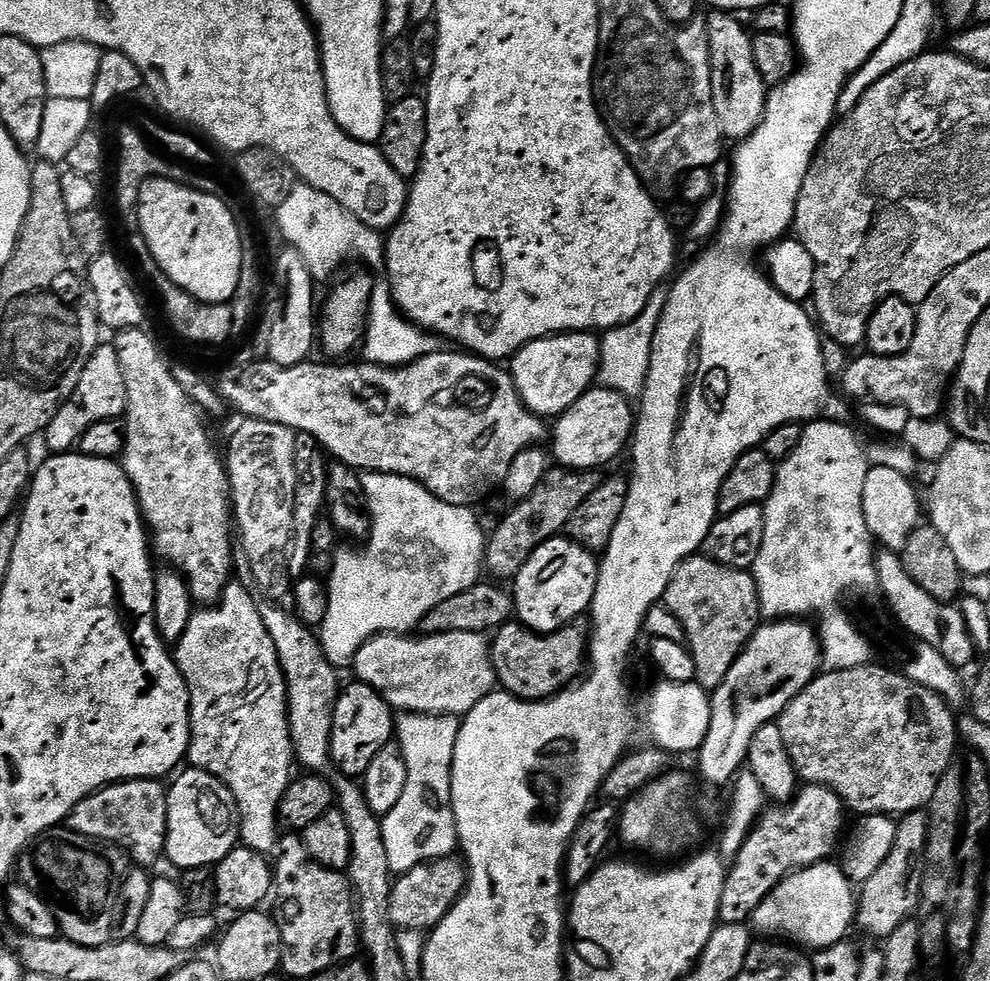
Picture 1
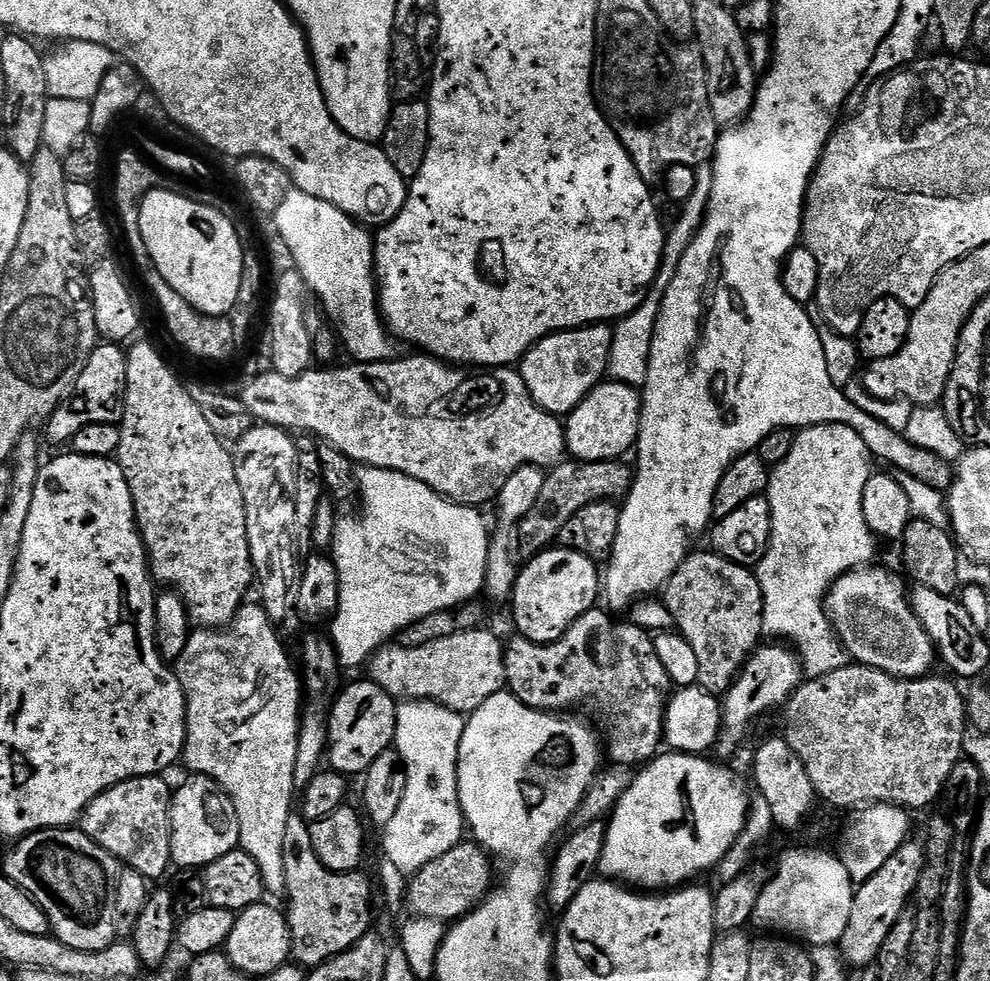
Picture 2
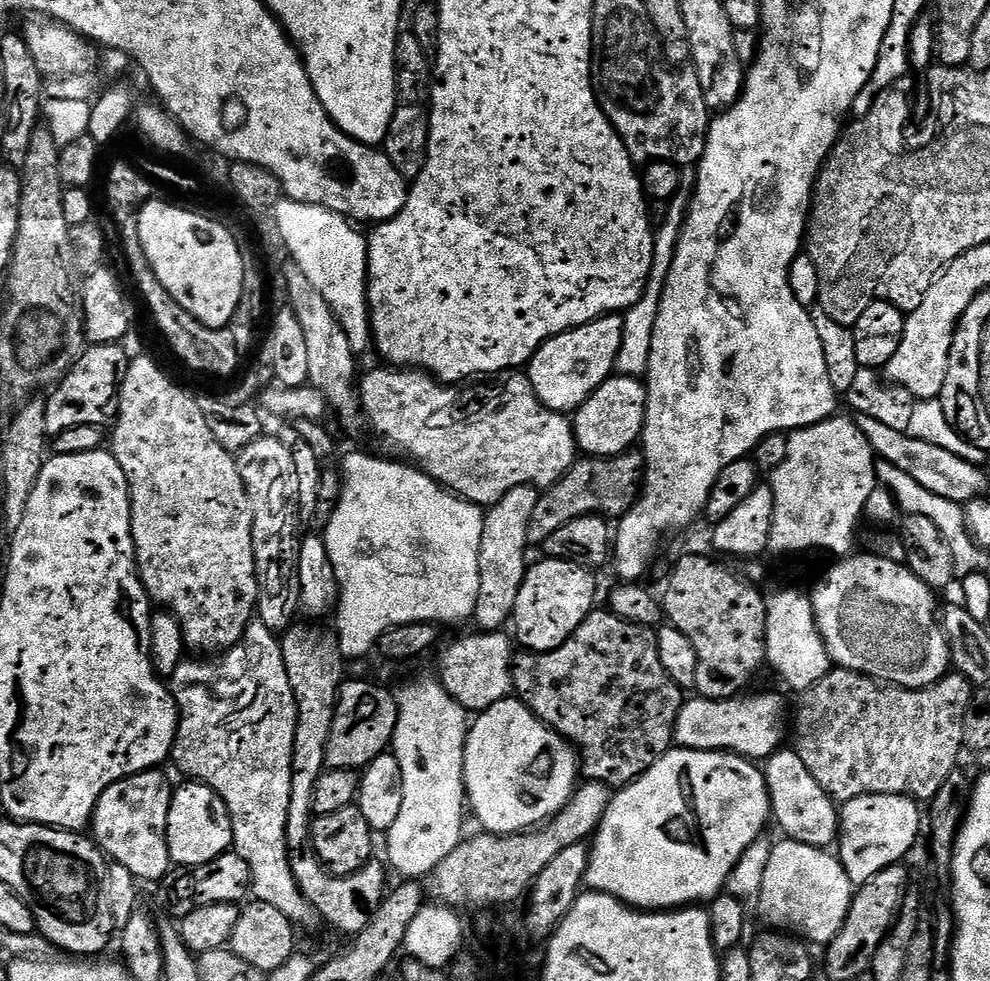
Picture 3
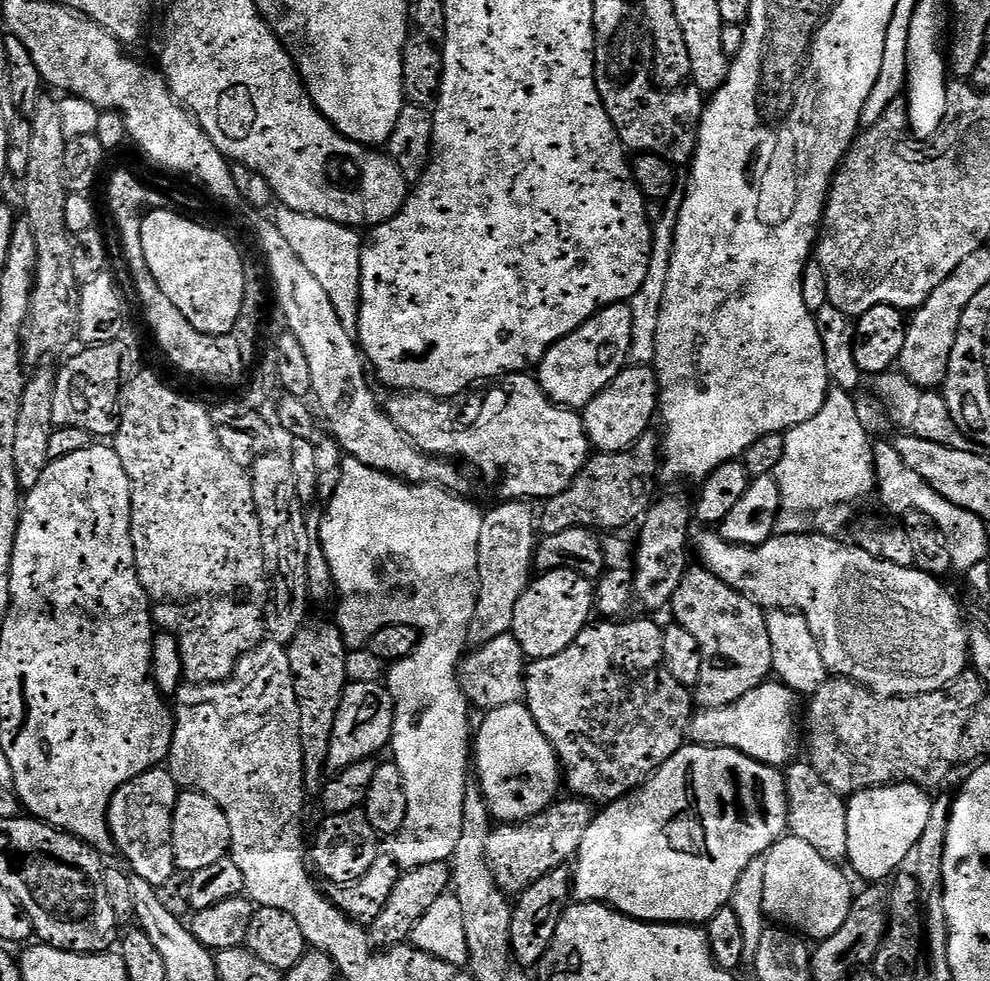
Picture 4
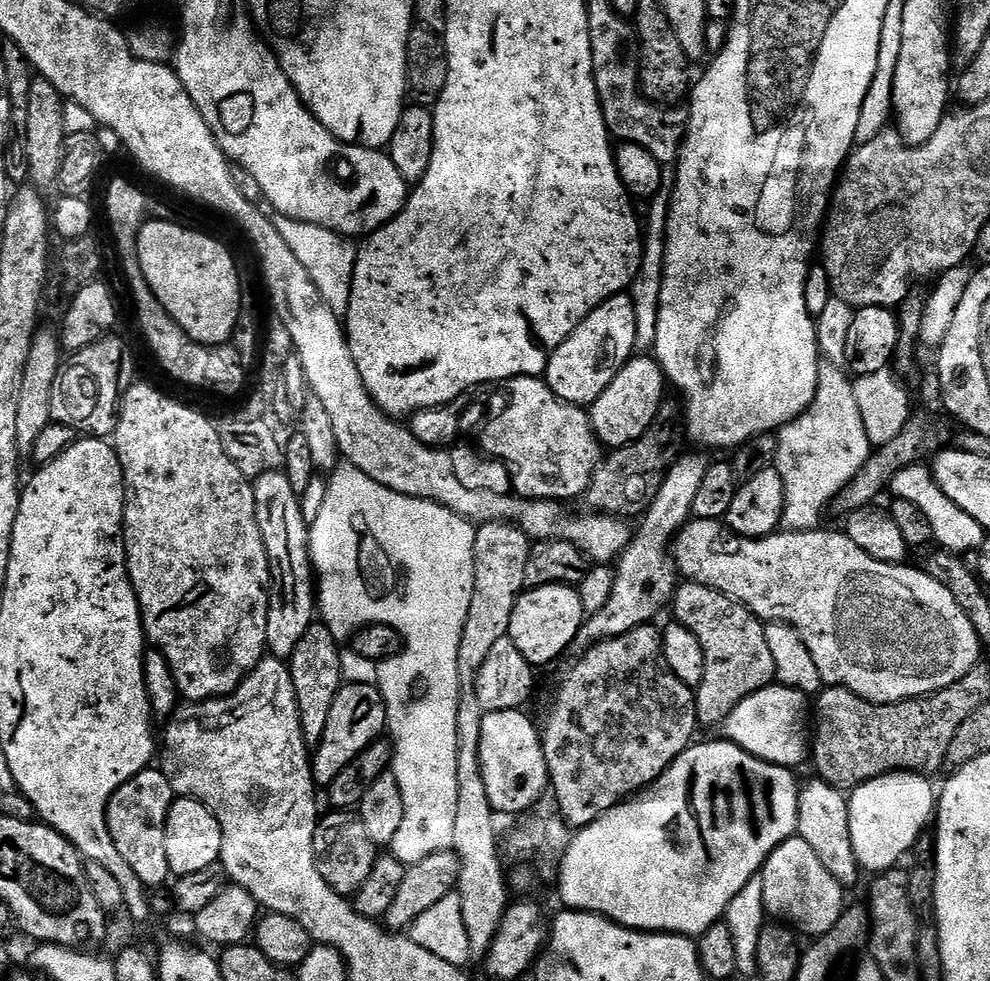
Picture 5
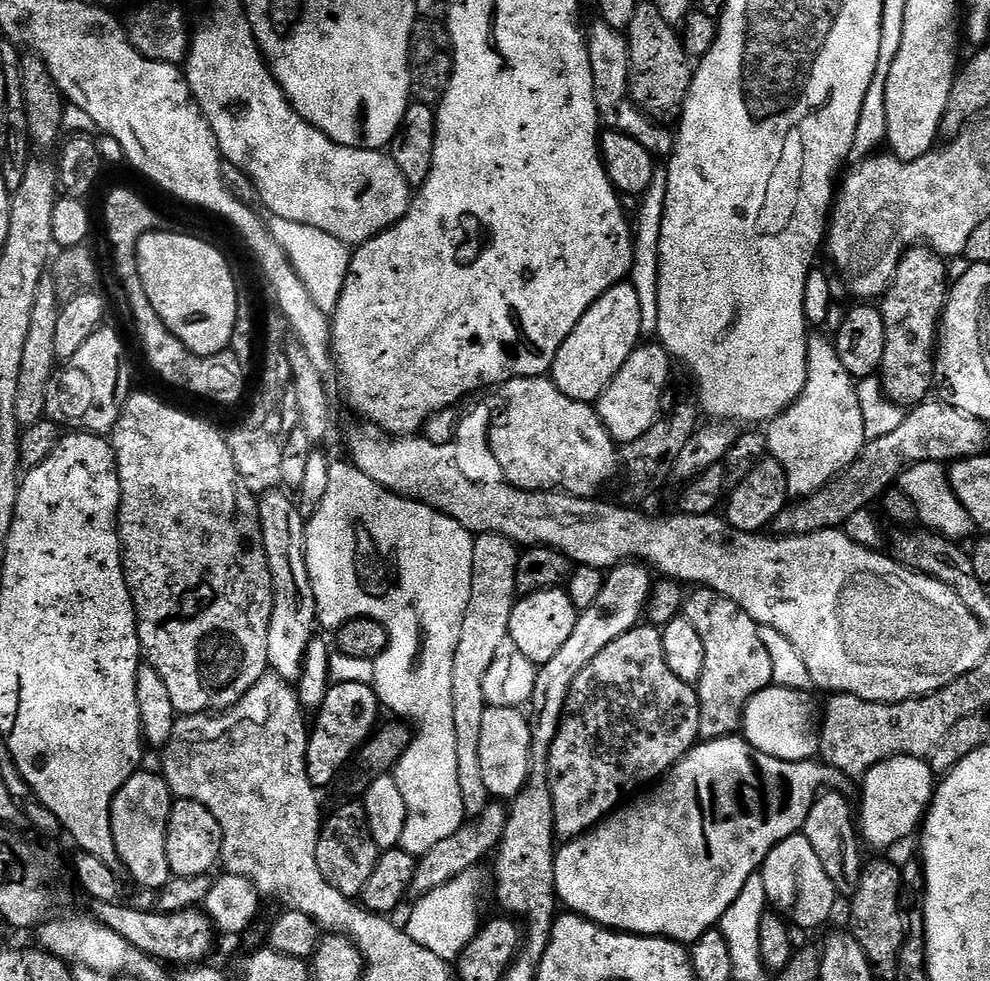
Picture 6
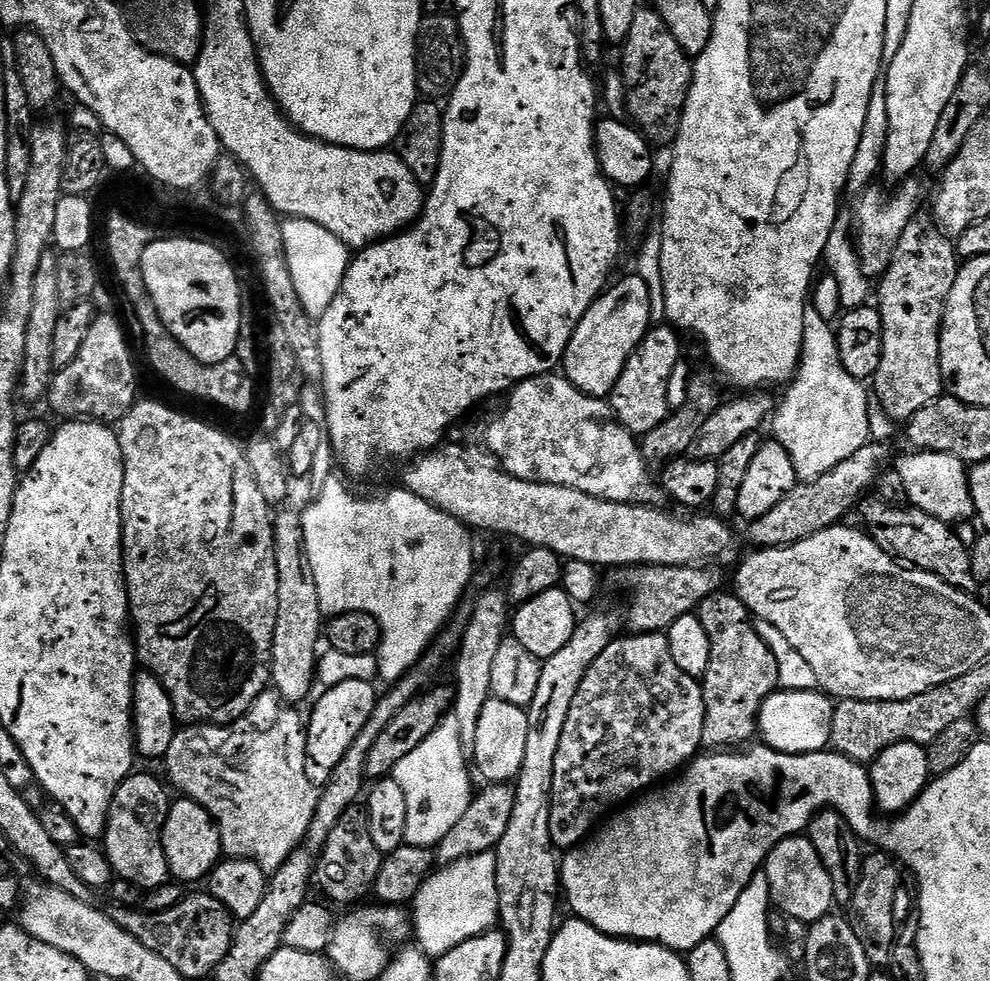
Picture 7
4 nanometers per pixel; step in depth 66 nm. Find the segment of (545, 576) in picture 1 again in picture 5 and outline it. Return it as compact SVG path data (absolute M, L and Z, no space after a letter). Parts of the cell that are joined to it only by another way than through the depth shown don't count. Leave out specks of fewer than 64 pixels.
M551 584L550 586L538 586L521 592L518 602L514 606L514 614L510 614L510 630L508 636L518 646L518 654L526 658L526 662L533 666L539 664L552 664L564 651L570 649L576 643L576 636L580 627L584 624L586 613L582 606L582 598L579 591L570 584Z

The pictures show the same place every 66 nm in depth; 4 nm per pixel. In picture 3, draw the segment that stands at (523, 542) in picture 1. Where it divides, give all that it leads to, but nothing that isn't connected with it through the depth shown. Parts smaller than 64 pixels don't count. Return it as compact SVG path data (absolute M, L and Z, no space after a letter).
M636 450L620 456L577 459L575 466L553 488L541 491L538 506L534 506L534 514L530 514L529 545L543 545L554 530L562 530L562 526L583 516L619 518L626 515L640 496L643 470L643 455Z

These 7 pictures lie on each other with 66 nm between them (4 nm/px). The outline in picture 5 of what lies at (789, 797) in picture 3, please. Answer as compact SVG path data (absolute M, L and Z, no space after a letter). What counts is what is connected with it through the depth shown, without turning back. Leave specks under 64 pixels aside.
M812 778L809 784L805 783L798 798L796 831L799 839L806 841L810 850L818 854L818 862L822 862L822 866L826 866L826 870L834 874L837 882L851 886L862 876L862 869L854 858L854 848L850 846L848 796L841 789L819 778Z

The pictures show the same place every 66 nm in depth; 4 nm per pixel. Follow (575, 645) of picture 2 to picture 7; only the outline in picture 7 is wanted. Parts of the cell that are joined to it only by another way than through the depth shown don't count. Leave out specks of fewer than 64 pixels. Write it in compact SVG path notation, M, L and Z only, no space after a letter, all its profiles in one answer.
M665 633L627 635L613 639L606 650L594 658L594 666L586 670L586 678L582 678L582 686L578 686L578 694L574 694L574 706L570 706L570 714L566 714L562 742L558 742L558 755L554 758L550 806L550 838L560 850L583 844L613 809L679 773L702 748L704 690L701 681L678 670L674 658L670 658Z

